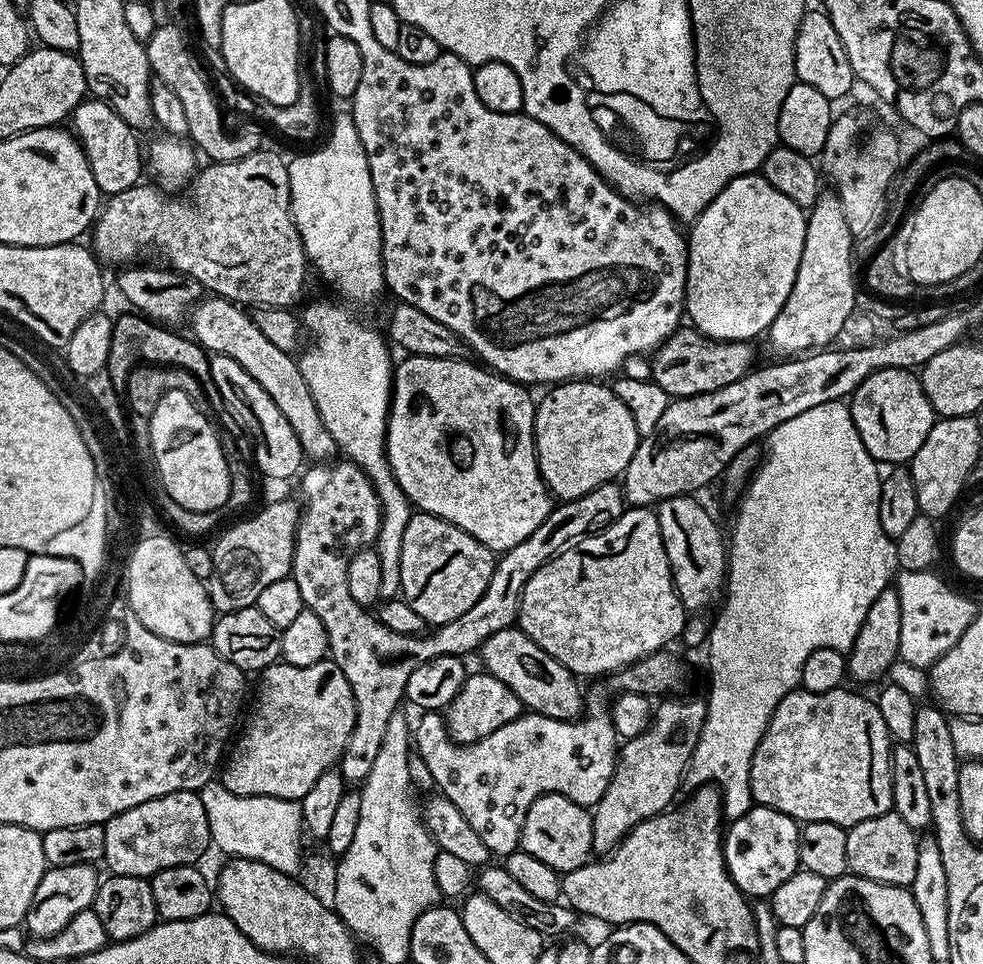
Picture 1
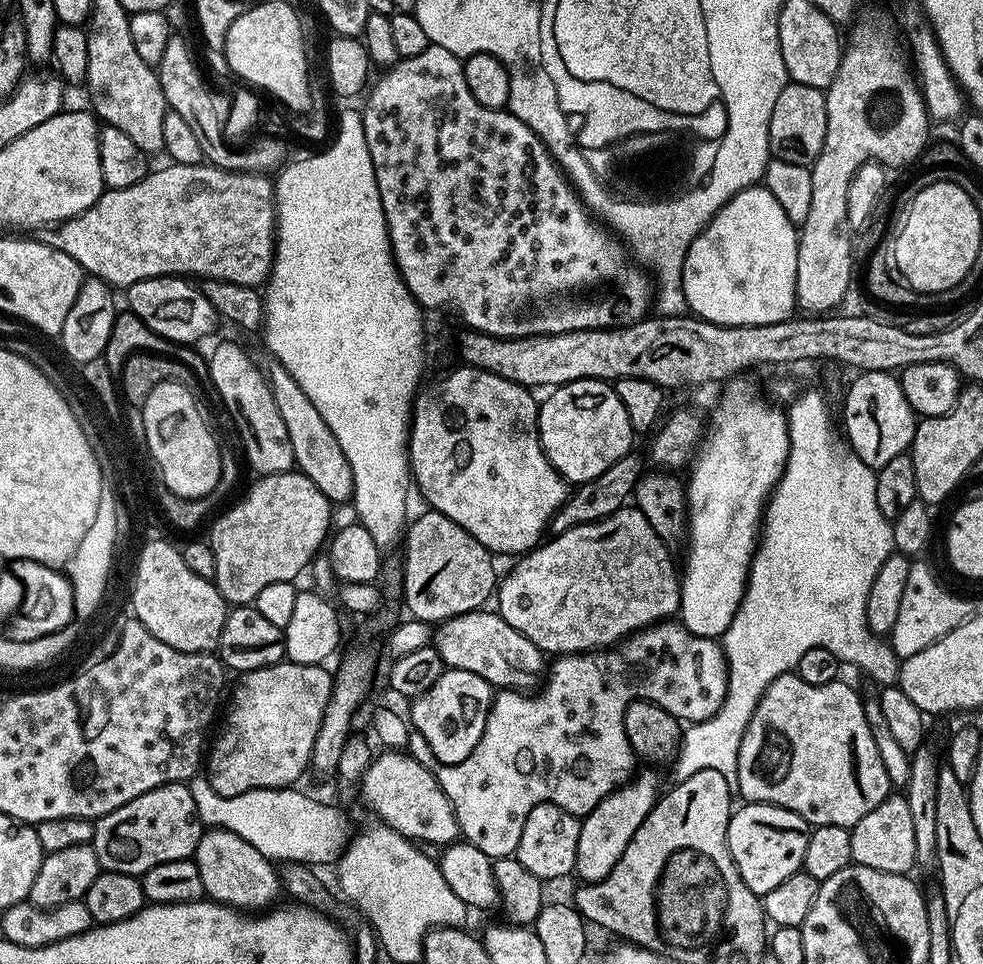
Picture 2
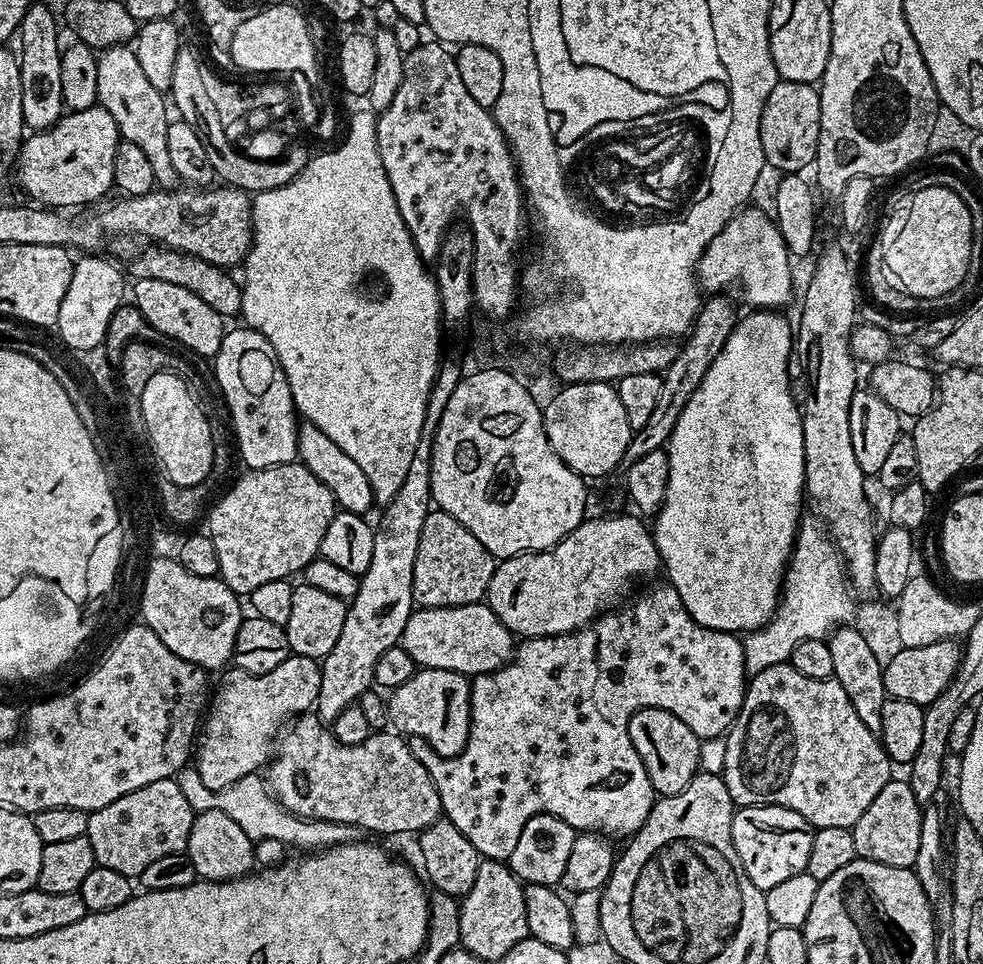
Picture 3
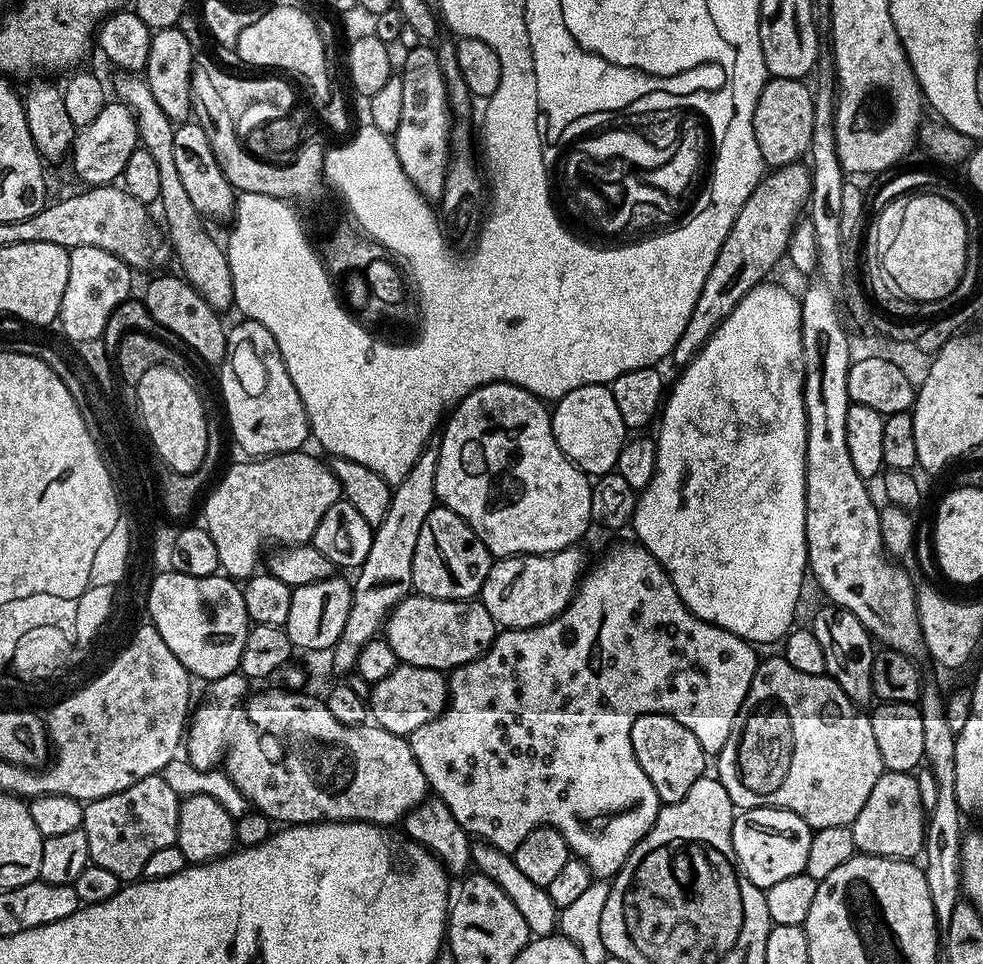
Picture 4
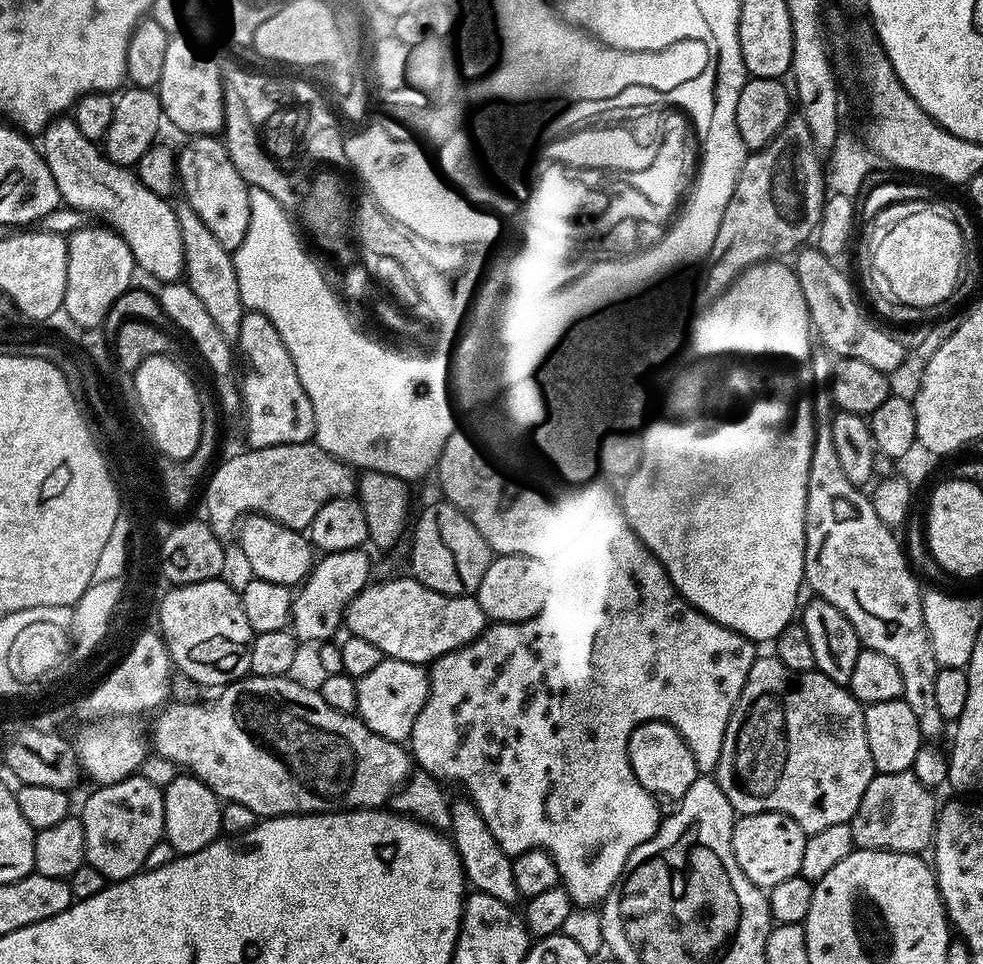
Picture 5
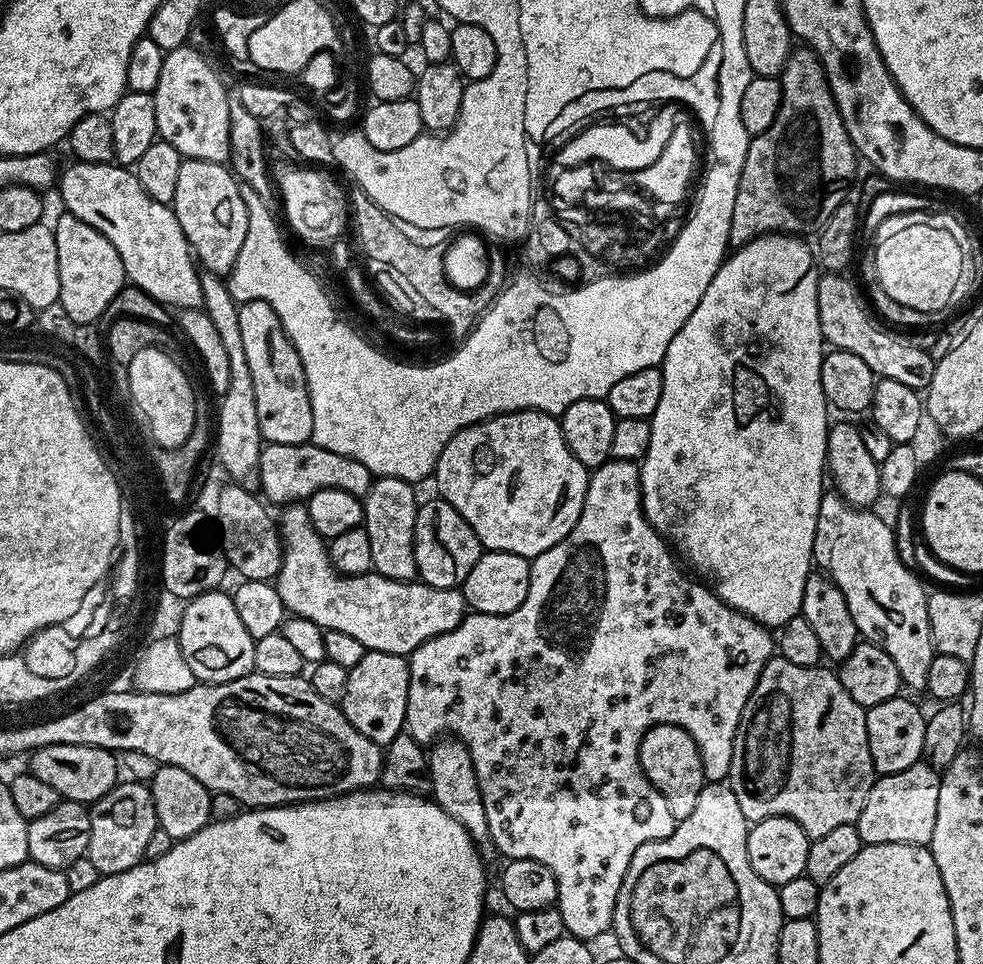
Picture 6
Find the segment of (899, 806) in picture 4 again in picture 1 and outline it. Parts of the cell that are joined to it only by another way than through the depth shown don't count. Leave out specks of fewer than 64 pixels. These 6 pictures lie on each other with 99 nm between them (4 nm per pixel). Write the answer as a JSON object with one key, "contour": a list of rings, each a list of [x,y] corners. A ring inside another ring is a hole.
{"contour":[[[894,810],[882,814],[878,818],[866,818],[866,822],[858,822],[847,829],[846,858],[848,859],[848,872],[853,876],[870,878],[874,882],[883,884],[899,884],[911,886],[914,882],[914,870],[918,866],[918,832],[917,829],[906,826],[902,818]]]}

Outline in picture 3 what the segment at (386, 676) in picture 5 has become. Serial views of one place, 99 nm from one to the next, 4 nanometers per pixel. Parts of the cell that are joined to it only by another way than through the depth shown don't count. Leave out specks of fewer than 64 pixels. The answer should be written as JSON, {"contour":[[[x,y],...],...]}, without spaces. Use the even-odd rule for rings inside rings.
{"contour":[[[420,668],[402,686],[391,689],[387,697],[391,727],[405,737],[424,736],[440,756],[457,756],[470,734],[472,686],[469,677],[454,670]]]}

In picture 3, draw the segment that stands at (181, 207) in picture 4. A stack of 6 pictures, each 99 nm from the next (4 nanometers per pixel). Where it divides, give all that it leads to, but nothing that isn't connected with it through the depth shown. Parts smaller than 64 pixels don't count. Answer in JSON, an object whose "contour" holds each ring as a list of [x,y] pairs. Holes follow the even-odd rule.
{"contour":[[[115,44],[113,48],[103,49],[97,55],[96,61],[98,62],[99,107],[104,108],[110,114],[110,118],[114,118],[124,140],[134,142],[134,146],[139,146],[146,153],[146,158],[154,170],[157,185],[164,190],[175,189],[181,183],[181,179],[174,170],[174,162],[170,162],[170,153],[166,143],[166,130],[170,123],[170,115],[168,116],[169,105],[166,103],[165,93],[154,90],[154,85],[146,79],[146,73],[142,71],[142,65],[138,62],[135,51],[128,44]]]}

